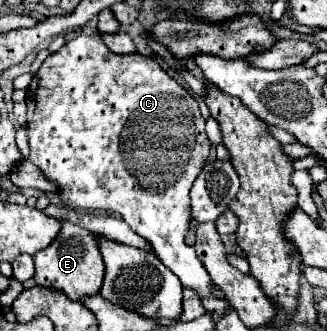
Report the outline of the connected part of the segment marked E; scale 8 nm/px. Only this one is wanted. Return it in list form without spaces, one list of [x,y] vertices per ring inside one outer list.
[[[63,221],[61,231],[53,239],[53,243],[35,255],[37,285],[55,287],[73,301],[79,301],[85,295],[99,293],[101,283],[103,283],[103,269],[105,265],[101,261],[101,251],[97,249],[97,235],[69,221]]]

